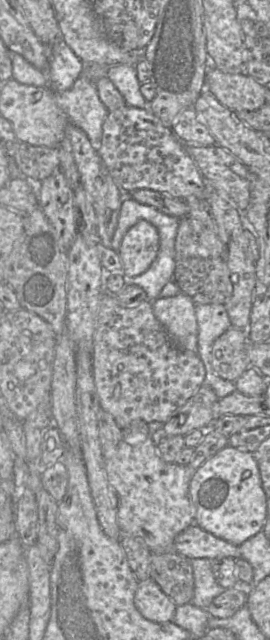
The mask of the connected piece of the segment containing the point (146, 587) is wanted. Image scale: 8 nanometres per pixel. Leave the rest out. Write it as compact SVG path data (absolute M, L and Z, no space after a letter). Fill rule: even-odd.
M151 578L138 583L134 604L145 619L156 623L171 622L177 607Z

